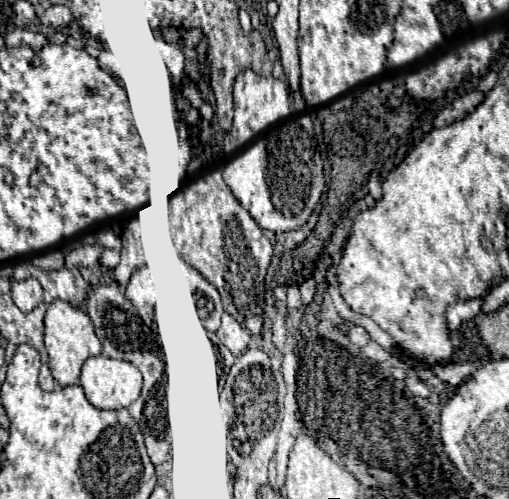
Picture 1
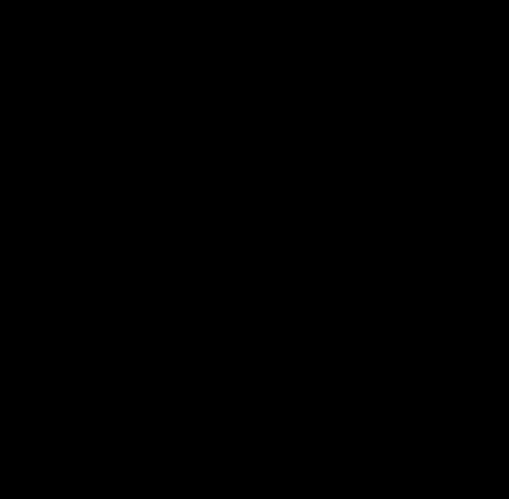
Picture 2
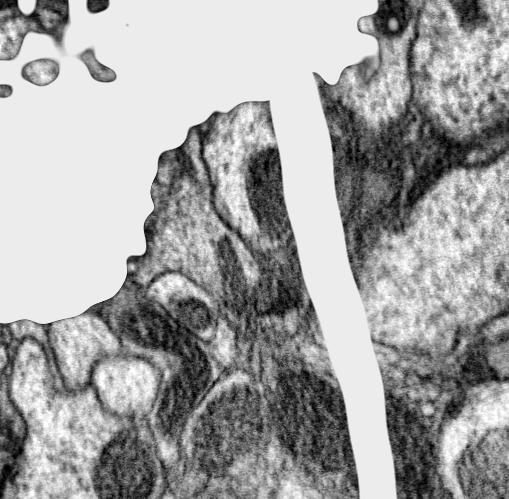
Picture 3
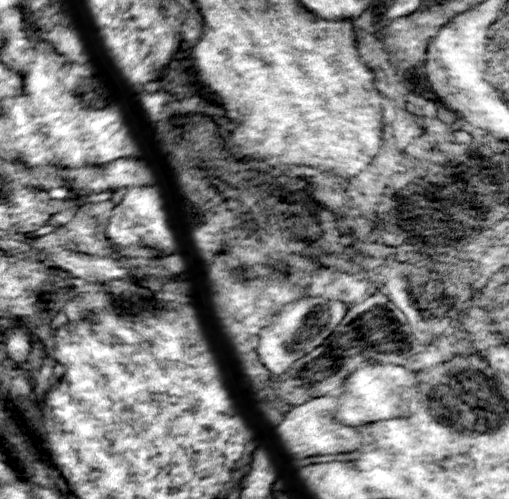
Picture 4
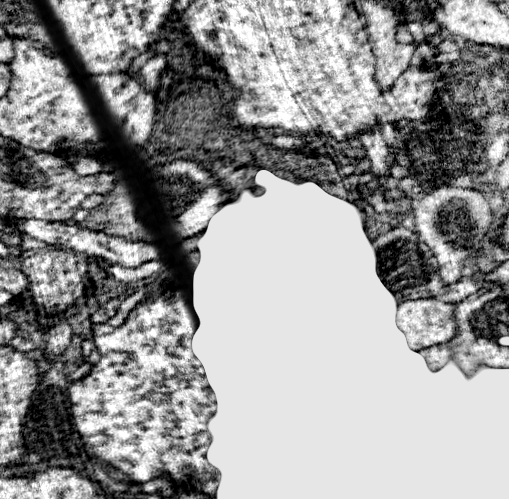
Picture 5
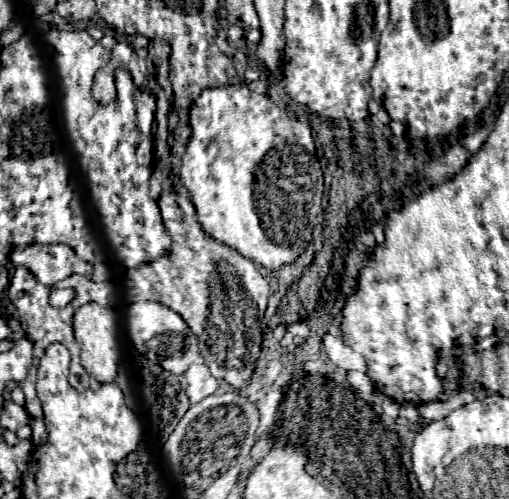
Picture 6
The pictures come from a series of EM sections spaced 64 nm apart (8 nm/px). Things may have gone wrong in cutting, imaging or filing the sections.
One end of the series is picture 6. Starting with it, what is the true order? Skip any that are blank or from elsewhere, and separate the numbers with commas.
6, 1, 3, 4, 5

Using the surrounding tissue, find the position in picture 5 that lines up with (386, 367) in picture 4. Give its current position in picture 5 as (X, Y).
(416, 300)

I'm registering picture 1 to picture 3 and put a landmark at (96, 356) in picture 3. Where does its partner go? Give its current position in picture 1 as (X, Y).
(85, 360)

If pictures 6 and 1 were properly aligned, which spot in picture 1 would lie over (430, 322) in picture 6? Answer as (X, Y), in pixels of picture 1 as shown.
(430, 270)

